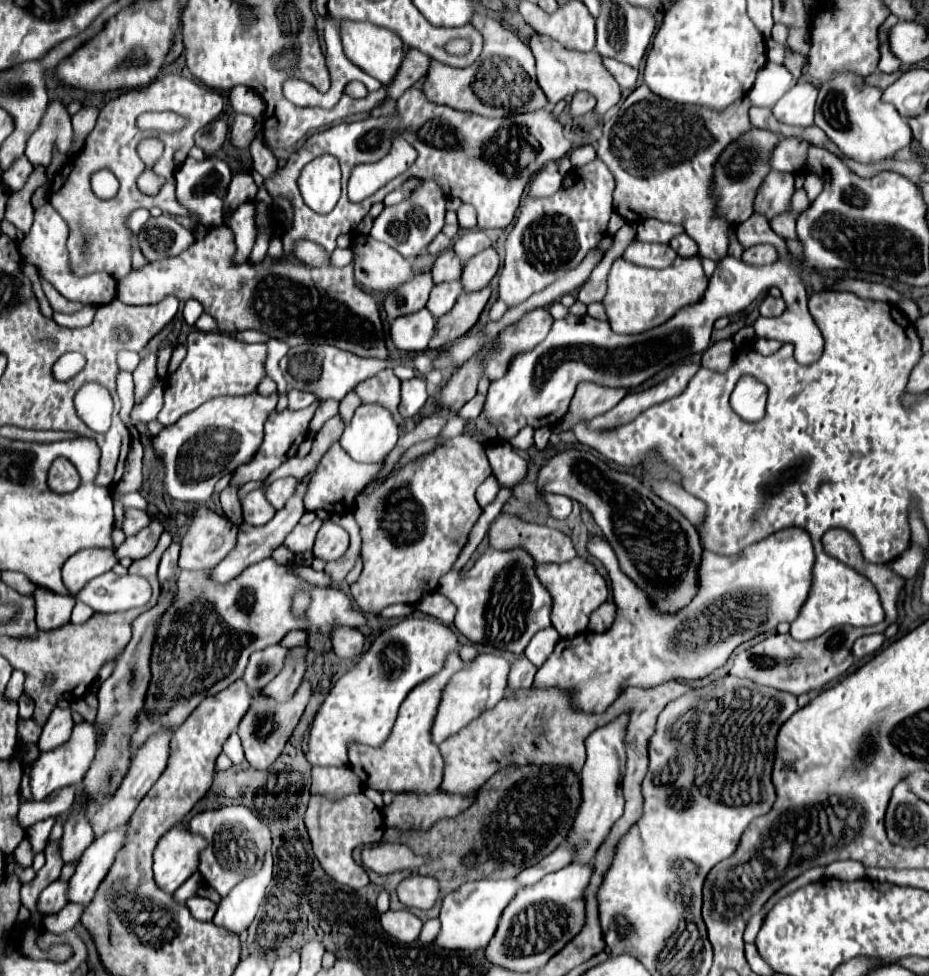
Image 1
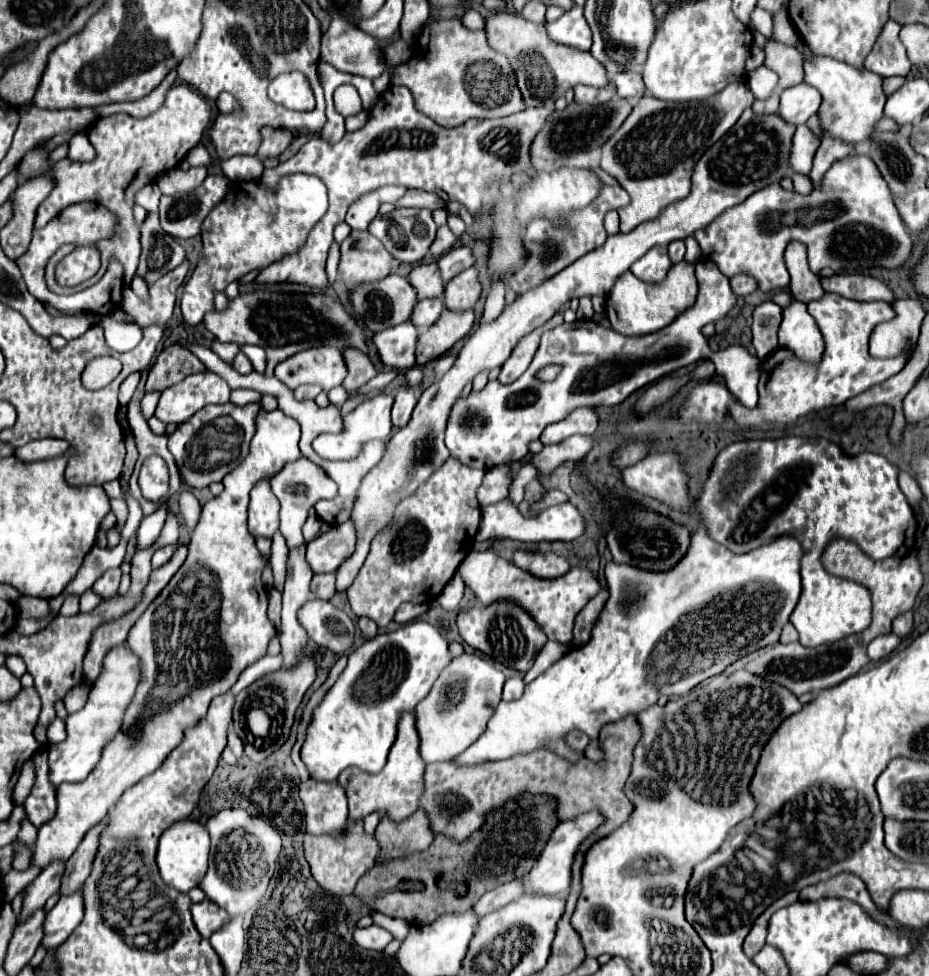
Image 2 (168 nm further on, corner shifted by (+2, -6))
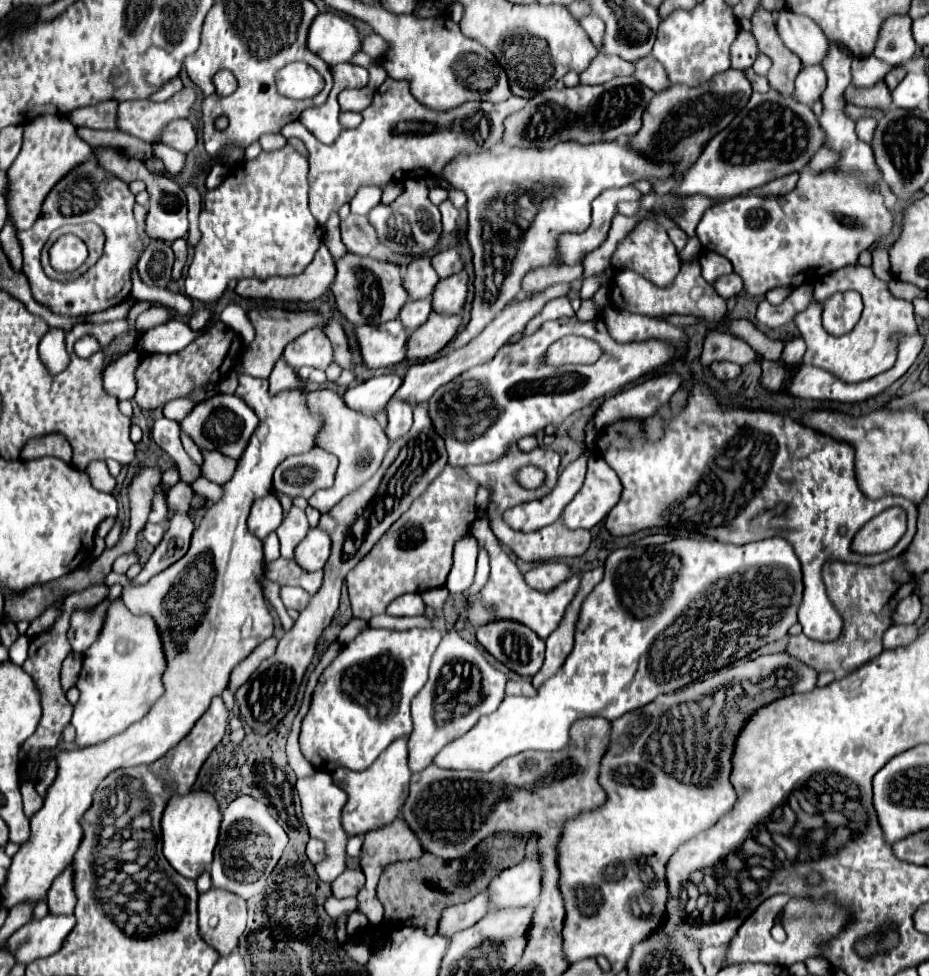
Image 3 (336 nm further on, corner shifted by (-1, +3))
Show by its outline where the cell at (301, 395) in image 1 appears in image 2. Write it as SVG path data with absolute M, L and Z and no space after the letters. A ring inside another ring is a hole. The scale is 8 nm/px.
M297 387L295 389L295 399L305 401L305 399L315 399L321 393L321 387Z

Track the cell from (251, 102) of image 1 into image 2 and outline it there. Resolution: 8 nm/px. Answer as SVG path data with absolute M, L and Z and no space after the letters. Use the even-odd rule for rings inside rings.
M221 93L217 97L217 107L219 107L221 113L233 113L237 109L237 105L239 103L237 103L237 99L231 93Z

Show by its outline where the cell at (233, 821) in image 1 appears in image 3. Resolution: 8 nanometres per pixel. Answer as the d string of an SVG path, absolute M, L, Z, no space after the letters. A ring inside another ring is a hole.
M240 796L228 804L224 810L224 820L220 828L218 846L214 850L212 862L212 886L238 894L248 900L260 890L266 890L266 878L274 870L280 860L284 848L288 844L288 836L284 828L276 822L276 818L268 812L268 806L250 796Z

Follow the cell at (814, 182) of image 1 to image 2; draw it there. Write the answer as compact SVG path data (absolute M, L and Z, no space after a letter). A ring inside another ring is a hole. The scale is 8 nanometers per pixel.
M823 137L819 149L817 149L817 155L815 155L815 165L809 173L809 179L813 181L813 187L817 187L825 175L825 171L837 161L837 159L843 159L847 157L849 153L853 153L853 147L845 147L843 143L837 143L837 139L829 139L829 137Z

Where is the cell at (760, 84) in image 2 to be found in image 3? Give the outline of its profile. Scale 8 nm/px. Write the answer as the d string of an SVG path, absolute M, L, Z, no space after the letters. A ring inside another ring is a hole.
M760 52L760 54L756 56L756 60L754 60L754 66L752 66L752 68L754 68L754 72L756 72L756 74L766 76L766 74L768 74L768 70L770 70L770 58L768 58L766 54L762 54L762 52Z

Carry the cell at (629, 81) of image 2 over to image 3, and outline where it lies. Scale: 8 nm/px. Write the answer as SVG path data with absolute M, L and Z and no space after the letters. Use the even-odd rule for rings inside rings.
M646 56L640 58L636 64L636 78L640 78L640 82L644 82L646 86L650 86L656 92L662 92L670 86L670 78L664 70L664 66L660 66L660 62L656 62L654 56Z

